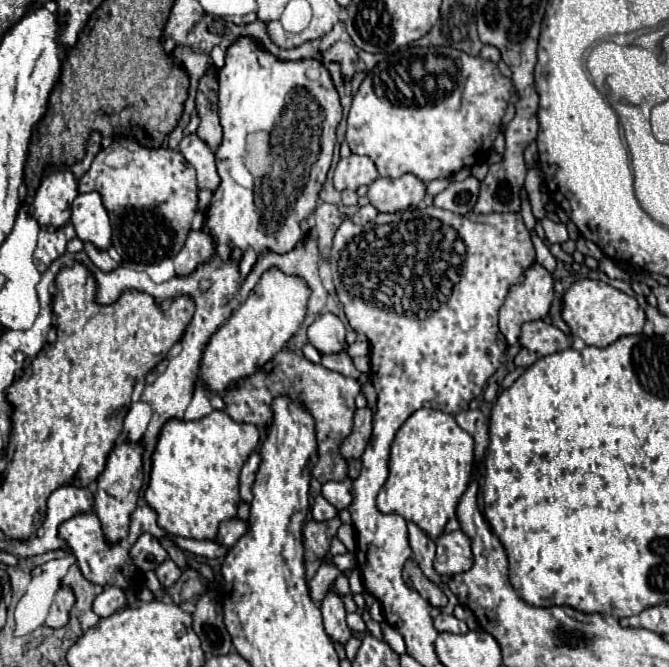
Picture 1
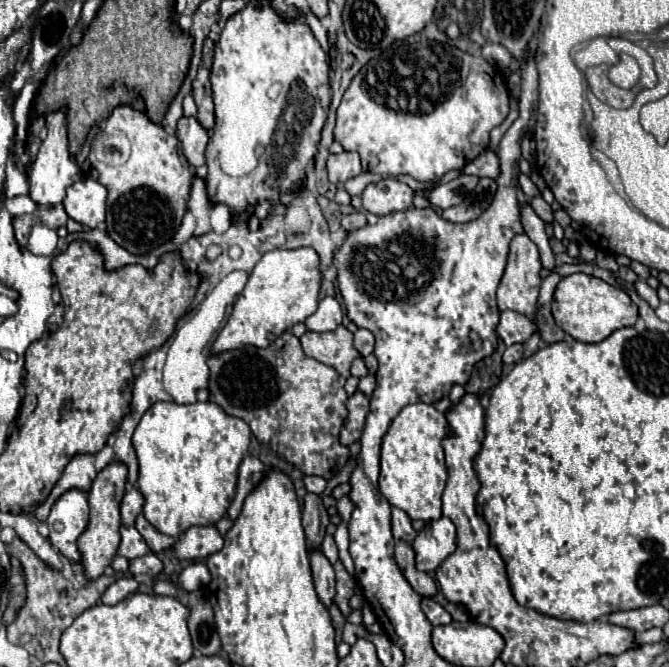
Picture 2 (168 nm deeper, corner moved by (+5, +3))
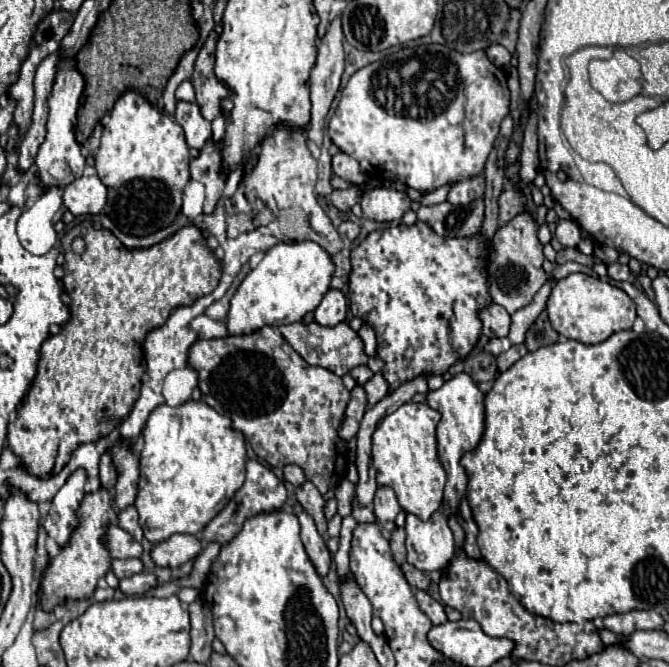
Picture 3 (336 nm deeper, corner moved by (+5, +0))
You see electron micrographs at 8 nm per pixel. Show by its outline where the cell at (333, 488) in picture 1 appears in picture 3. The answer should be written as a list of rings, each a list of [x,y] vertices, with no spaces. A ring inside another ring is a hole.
[[[294,464],[284,466],[284,468],[282,468],[282,472],[284,472],[284,480],[286,480],[286,482],[290,482],[290,484],[294,484],[294,486],[300,486],[300,484],[306,480],[304,472],[302,472],[298,466],[294,466]]]

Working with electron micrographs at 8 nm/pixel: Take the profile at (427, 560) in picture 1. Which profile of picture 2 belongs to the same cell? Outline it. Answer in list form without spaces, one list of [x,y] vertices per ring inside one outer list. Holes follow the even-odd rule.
[[[392,507],[392,531],[394,531],[394,539],[402,539],[406,543],[412,543],[418,535],[418,531],[412,527],[412,521],[410,517],[398,509],[398,507]]]

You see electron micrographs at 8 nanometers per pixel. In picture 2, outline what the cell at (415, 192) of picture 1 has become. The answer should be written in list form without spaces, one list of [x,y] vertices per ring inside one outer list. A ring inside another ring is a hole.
[[[392,177],[380,179],[376,183],[370,183],[362,193],[364,209],[374,215],[388,215],[392,211],[402,211],[412,205],[414,191]]]

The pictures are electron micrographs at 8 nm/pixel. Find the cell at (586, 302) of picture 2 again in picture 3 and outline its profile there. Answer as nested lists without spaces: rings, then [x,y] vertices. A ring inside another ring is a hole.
[[[570,274],[558,280],[552,286],[546,312],[558,334],[582,344],[600,344],[614,332],[630,330],[636,318],[636,306],[624,290],[588,274]]]

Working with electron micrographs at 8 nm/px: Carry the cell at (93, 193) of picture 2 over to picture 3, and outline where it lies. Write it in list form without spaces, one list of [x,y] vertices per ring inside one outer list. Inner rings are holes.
[[[96,174],[80,176],[64,188],[64,206],[74,214],[100,214],[106,204],[106,186]]]

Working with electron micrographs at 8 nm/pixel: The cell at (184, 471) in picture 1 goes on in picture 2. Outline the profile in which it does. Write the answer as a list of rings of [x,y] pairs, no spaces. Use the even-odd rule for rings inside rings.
[[[156,403],[138,423],[132,443],[138,453],[138,489],[144,495],[144,517],[164,535],[180,537],[194,525],[216,525],[228,511],[232,487],[244,453],[250,447],[250,427],[226,415],[216,403]]]

